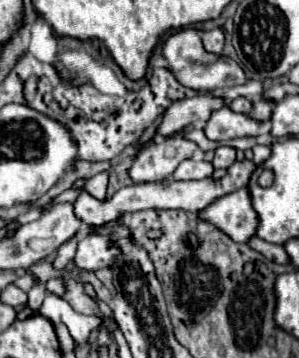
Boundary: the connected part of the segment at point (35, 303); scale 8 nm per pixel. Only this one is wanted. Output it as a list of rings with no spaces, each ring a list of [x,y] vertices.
[[[45,283],[36,284],[28,292],[28,306],[37,311],[37,309],[39,309],[39,305],[42,305],[43,299],[45,298],[47,292],[47,289],[45,289]]]

